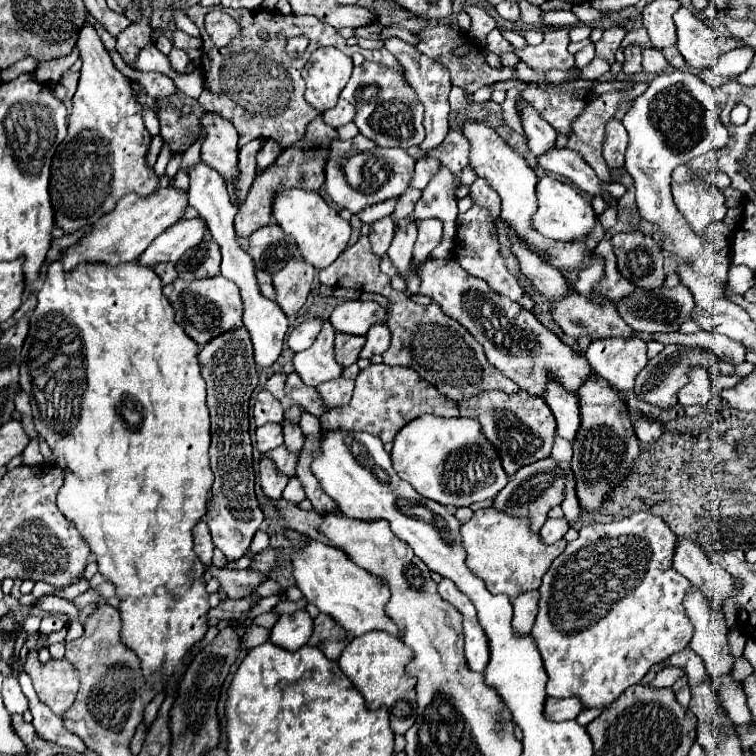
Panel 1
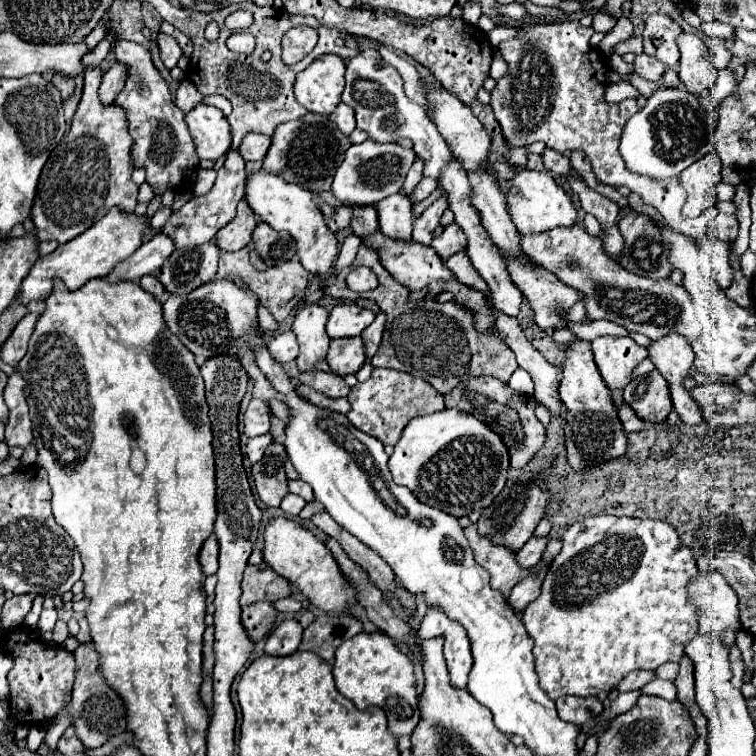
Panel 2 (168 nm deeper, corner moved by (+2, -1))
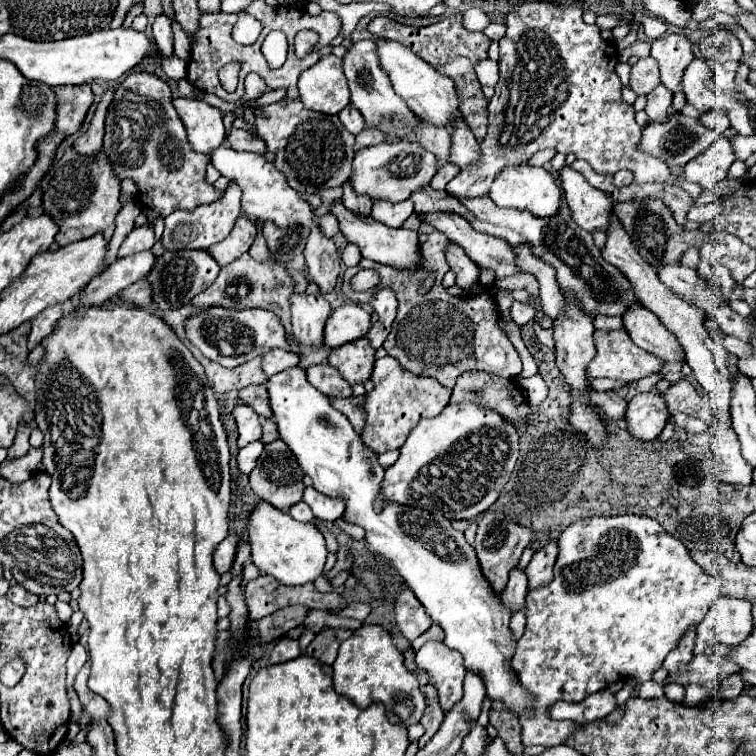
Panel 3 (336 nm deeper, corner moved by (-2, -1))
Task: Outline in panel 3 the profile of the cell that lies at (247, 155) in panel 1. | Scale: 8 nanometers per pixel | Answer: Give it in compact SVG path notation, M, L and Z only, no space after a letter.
M229 184L229 188L225 190L223 198L217 200L215 204L209 206L199 206L195 210L177 210L173 214L169 214L165 218L165 232L163 232L163 246L167 250L207 250L211 244L221 242L233 228L237 216L241 212L239 206L239 188L235 188L235 184Z

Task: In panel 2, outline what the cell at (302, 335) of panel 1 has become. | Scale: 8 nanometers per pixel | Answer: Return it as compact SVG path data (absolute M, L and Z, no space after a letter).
M293 330L281 332L275 340L269 342L269 352L273 354L273 358L277 362L291 362L291 360L295 360L295 356L299 352L299 344L297 344L297 338L295 338L295 332Z

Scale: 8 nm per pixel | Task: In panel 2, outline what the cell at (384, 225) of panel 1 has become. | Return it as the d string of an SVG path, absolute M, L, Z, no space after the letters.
M375 206L353 208L353 210L355 210L355 216L353 216L353 222L351 222L351 228L361 240L379 230L379 214L377 214Z

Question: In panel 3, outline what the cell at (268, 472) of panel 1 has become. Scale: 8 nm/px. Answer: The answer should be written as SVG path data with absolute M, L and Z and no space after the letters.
M275 440L271 444L265 444L265 450L257 460L257 466L249 474L249 484L251 484L251 490L261 500L273 504L279 510L289 510L293 504L301 502L301 498L303 498L303 490L305 490L303 476L305 476L305 472L297 464L289 446L283 440Z

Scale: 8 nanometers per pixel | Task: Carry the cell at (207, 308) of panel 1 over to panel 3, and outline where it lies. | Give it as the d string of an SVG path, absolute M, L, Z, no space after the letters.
M207 308L207 312L199 312L199 316L191 316L187 320L187 338L193 346L197 346L205 358L217 362L225 368L235 368L243 362L249 362L257 356L263 356L271 348L291 350L285 328L273 312L261 308L245 308L245 310L227 310L227 308Z

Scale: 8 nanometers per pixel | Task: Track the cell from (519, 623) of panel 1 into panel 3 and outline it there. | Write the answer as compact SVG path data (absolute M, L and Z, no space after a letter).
M557 540L547 542L541 550L537 550L531 558L531 562L525 568L525 574L529 578L529 588L537 588L539 584L549 584L553 576L553 564L559 554Z

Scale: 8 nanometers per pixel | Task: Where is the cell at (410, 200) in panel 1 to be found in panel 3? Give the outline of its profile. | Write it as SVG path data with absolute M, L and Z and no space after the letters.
M445 164L437 174L435 174L435 180L431 180L431 188L433 190L443 190L459 172L459 166L455 168L455 164Z

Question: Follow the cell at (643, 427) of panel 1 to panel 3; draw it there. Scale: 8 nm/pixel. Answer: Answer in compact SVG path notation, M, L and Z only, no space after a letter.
M591 392L587 400L591 406L599 408L611 420L621 420L625 416L627 402L619 398L615 392Z

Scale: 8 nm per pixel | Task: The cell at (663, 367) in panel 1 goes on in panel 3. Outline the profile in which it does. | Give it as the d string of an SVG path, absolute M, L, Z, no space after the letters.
M657 392L637 394L625 412L627 432L637 440L655 440L667 424L667 406Z

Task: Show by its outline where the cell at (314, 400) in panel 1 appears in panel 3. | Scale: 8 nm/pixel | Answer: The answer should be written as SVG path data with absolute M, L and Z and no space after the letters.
M349 396L349 398L331 398L331 406L343 412L353 424L355 432L361 434L365 426L365 396Z

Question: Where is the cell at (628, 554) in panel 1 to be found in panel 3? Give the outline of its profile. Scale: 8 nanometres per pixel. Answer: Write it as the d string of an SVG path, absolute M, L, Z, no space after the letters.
M623 514L623 516L603 516L603 518L585 518L579 520L575 524L571 524L569 528L565 528L565 532L559 536L559 558L555 562L555 578L545 584L545 586L537 586L533 590L529 590L527 594L527 602L525 602L525 634L521 636L521 640L517 642L517 650L515 656L511 660L513 670L519 676L519 682L523 684L523 688L527 692L531 692L535 696L535 712L533 714L522 713L516 714L521 724L521 740L525 746L533 746L533 744L543 744L543 746L555 746L561 744L565 738L568 738L573 732L579 729L579 724L571 721L556 721L549 717L549 706L553 706L555 702L563 700L563 702L583 702L587 696L591 696L593 692L599 692L603 688L607 688L611 682L623 680L623 678L637 678L637 684L651 680L651 674L663 664L665 656L671 652L671 648L675 648L675 644L679 642L679 638L683 636L683 632L689 626L699 624L709 606L719 598L719 580L715 580L713 576L709 576L707 572L703 572L689 556L687 548L673 538L671 534L667 534L659 522L655 522L653 518L647 516L637 516L637 514Z

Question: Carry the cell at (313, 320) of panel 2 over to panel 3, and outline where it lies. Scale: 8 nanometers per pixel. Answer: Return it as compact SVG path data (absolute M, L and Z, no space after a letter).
M291 294L291 324L295 338L305 346L321 346L331 306L321 294Z

